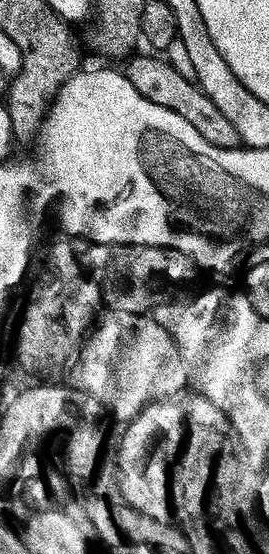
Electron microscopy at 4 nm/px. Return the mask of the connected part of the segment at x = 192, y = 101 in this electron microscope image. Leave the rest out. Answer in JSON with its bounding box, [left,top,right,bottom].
[126,53,241,150]

